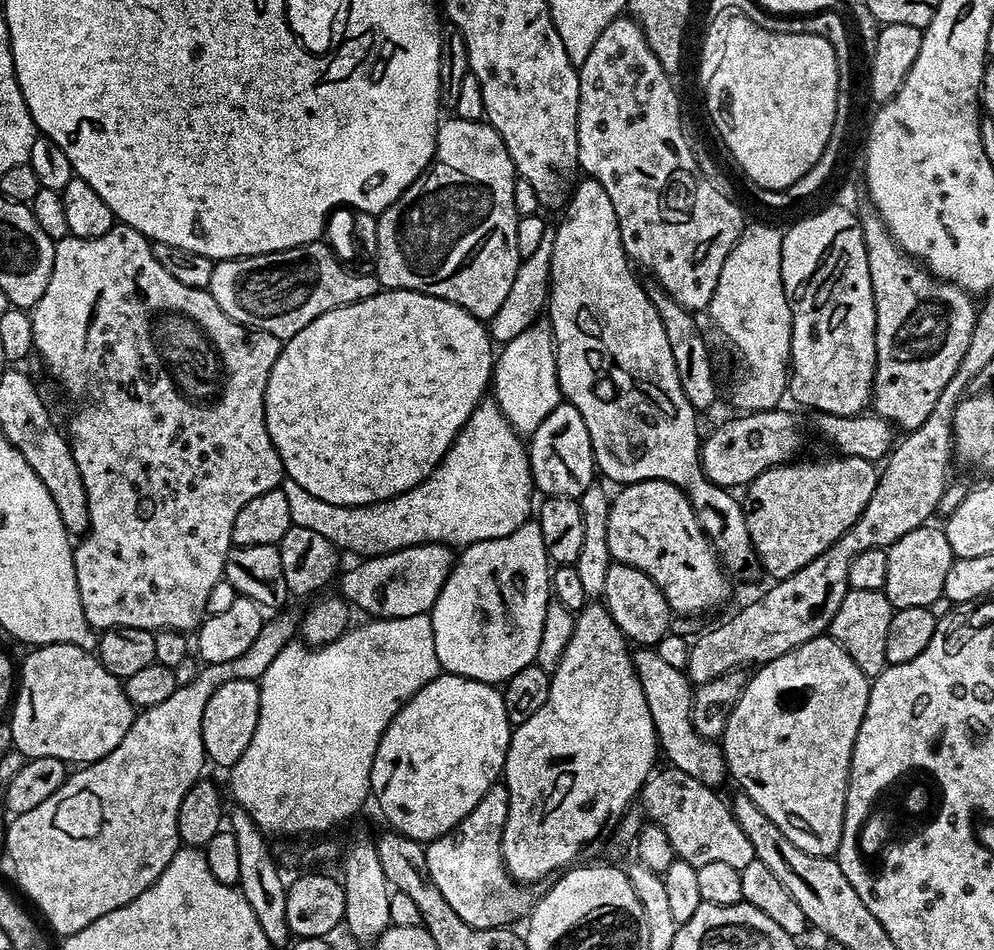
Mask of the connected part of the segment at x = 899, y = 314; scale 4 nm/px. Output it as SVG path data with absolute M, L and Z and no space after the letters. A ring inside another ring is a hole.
M875 211L863 213L860 216L860 225L868 251L870 282L876 307L876 378L870 404L875 415L897 429L904 428L905 433L910 433L922 426L926 418L930 418L934 402L942 398L946 382L954 378L962 358L966 358L966 346L970 346L970 334L974 334L978 308L973 297L962 291L957 284L952 284L949 280L939 280L919 260L906 255L894 242L894 238L888 233L888 227Z

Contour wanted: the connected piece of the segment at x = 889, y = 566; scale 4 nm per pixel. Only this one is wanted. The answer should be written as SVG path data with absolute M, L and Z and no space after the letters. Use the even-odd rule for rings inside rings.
M925 526L910 530L910 534L902 534L902 538L898 538L898 542L894 542L886 549L888 554L886 558L886 582L882 591L886 594L888 601L892 603L893 609L909 608L910 606L932 608L935 605L935 600L939 601L943 597L946 573L950 570L954 557L943 527L932 527Z

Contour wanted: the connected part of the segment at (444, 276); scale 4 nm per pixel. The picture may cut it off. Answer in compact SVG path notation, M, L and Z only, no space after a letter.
M445 119L436 132L436 152L428 171L410 185L392 205L379 213L378 250L374 275L381 289L405 288L425 292L462 306L485 322L502 307L514 274L518 274L521 257L518 254L518 222L514 206L516 167L506 150L506 142L484 120Z

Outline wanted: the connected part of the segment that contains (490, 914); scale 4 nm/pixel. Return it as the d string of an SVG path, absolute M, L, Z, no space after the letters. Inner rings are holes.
M497 782L486 790L482 802L458 822L456 828L451 828L447 834L431 841L425 847L426 866L430 870L430 878L434 878L434 886L442 890L442 898L454 906L454 914L462 918L475 928L503 928L515 925L516 919L527 917L534 904L534 896L527 892L527 887L521 886L508 874L508 868L504 865L504 855L502 854L502 838L504 837L504 827L508 817L508 807L510 806L510 794L503 782Z

